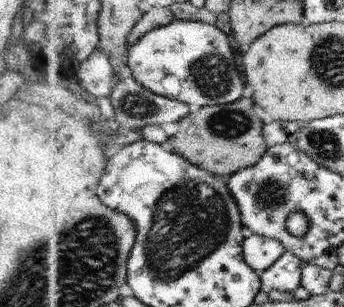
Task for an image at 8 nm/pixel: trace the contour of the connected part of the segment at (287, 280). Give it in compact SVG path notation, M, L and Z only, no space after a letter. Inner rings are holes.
M287 251L274 267L270 267L262 275L264 288L267 290L279 289L282 291L296 291L302 282L302 267L304 261L296 257L296 253Z

